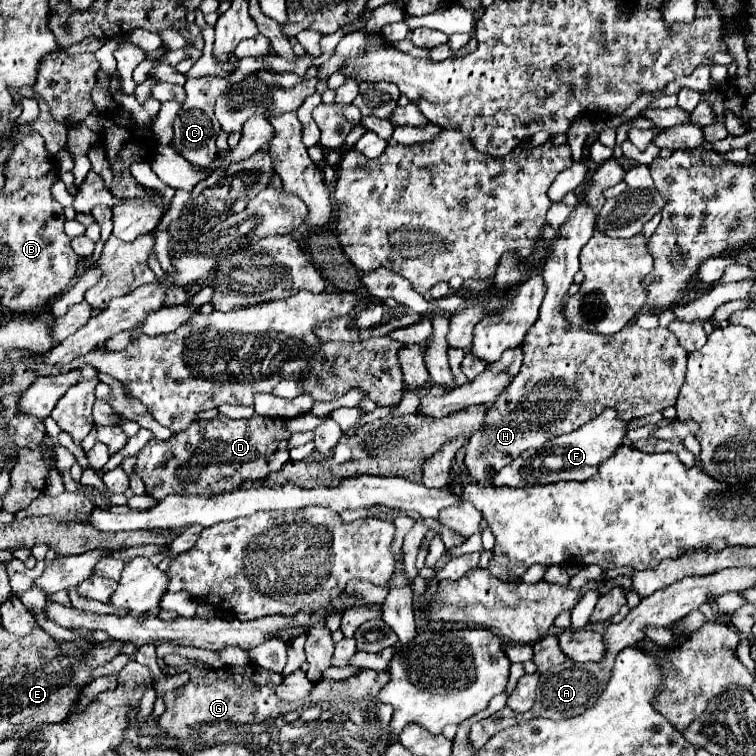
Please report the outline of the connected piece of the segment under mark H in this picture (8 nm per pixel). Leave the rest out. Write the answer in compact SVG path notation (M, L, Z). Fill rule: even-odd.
M580 201L560 227L542 265L546 295L538 321L526 333L520 373L490 407L480 433L474 433L466 443L464 463L470 477L478 483L488 483L524 451L544 445L550 437L576 431L608 407L618 409L620 419L630 421L676 405L686 375L688 353L668 329L642 329L636 323L628 323L614 337L602 337L570 325L562 315L564 295L580 267L578 257L592 231L594 213Z

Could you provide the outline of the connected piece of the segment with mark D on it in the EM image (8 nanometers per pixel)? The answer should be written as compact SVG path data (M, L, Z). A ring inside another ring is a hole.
M218 415L210 421L196 421L186 431L172 435L168 441L148 441L136 455L134 473L144 481L146 493L156 501L176 493L200 493L214 497L216 493L228 493L238 489L246 479L264 479L268 471L268 459L276 453L278 441L288 439L282 419L270 419L254 415L250 419L228 419Z

